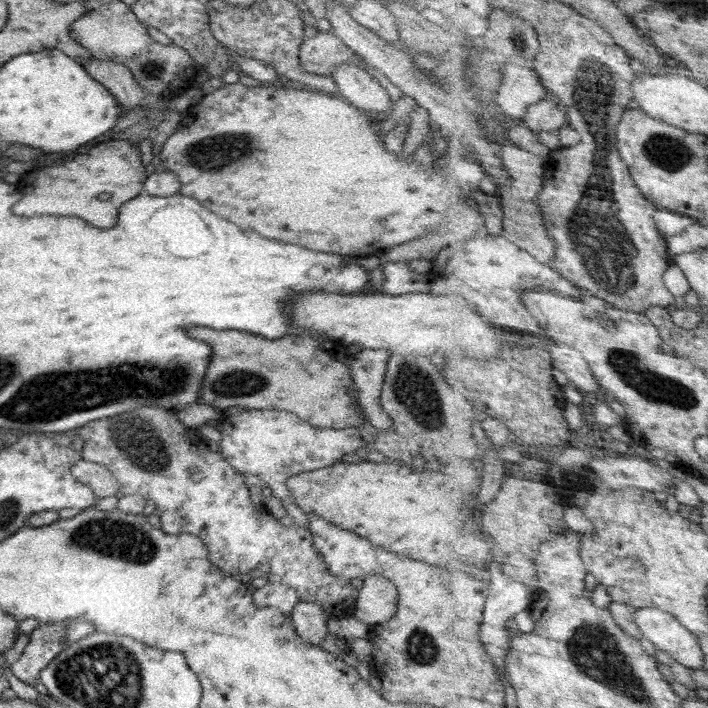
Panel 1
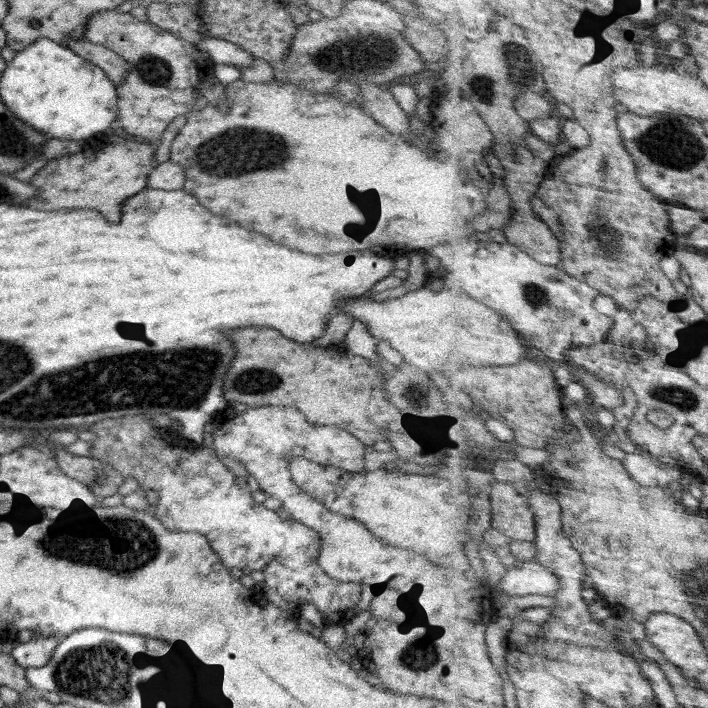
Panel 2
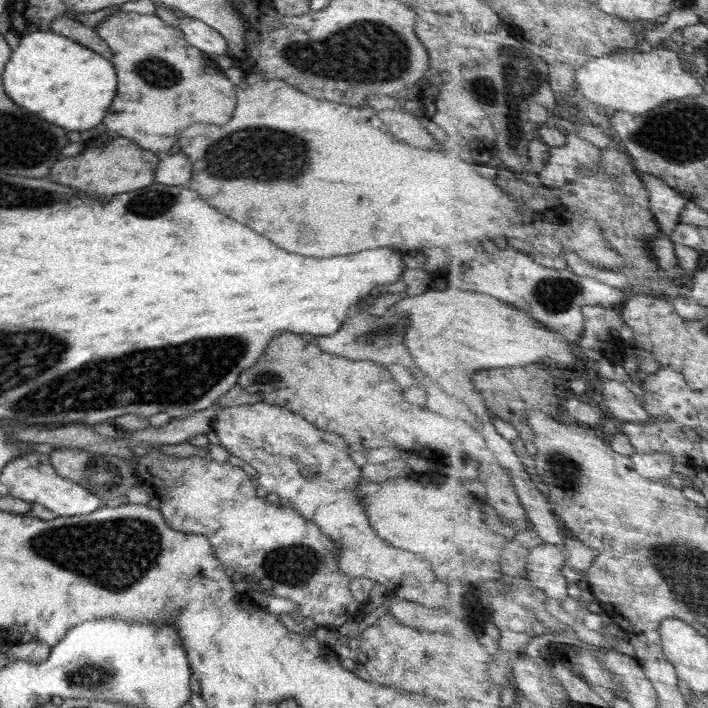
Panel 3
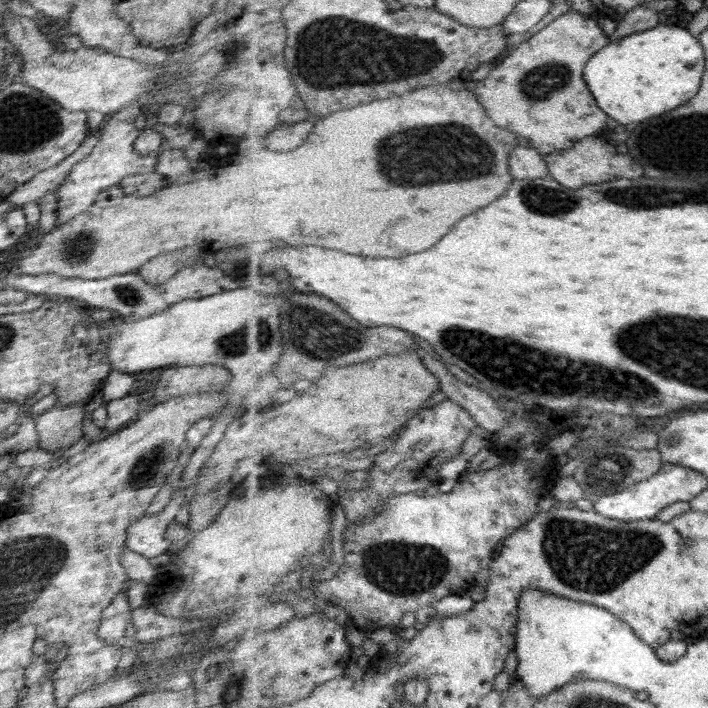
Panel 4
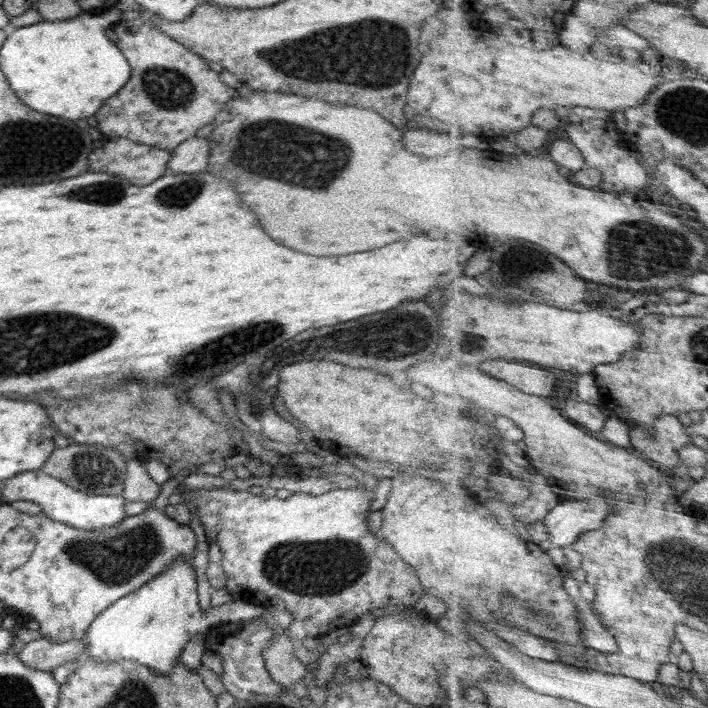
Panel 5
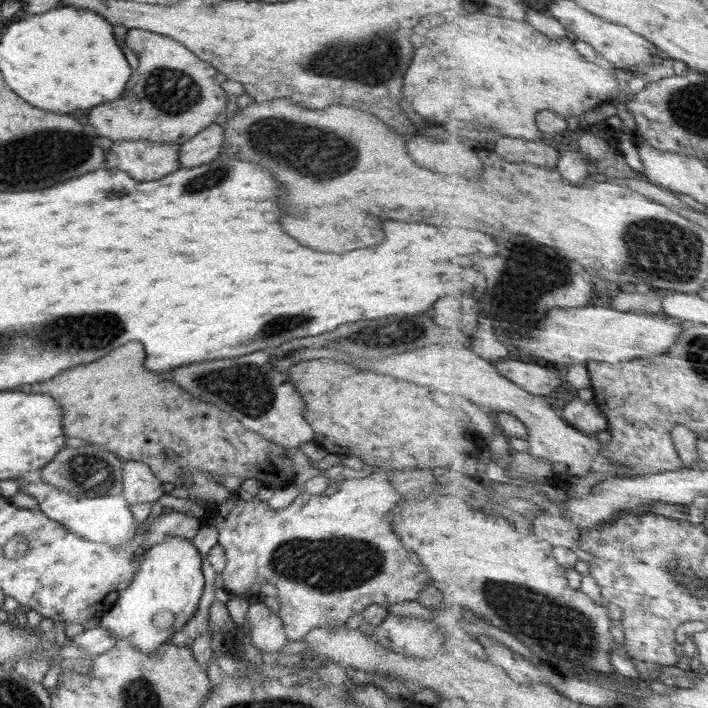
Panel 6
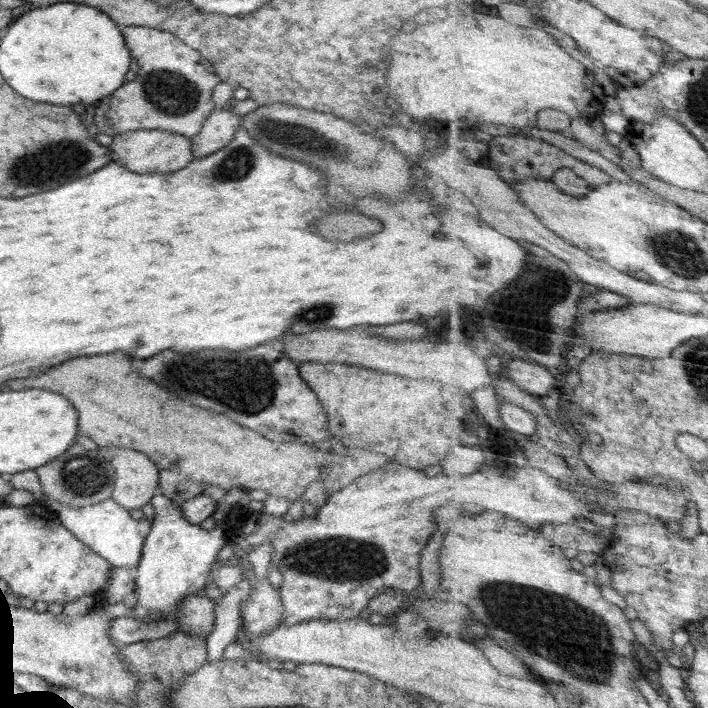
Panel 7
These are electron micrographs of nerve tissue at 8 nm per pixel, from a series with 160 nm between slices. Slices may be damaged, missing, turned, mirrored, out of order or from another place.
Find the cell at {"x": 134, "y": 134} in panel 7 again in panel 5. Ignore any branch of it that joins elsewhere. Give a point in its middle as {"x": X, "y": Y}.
{"x": 140, "y": 164}

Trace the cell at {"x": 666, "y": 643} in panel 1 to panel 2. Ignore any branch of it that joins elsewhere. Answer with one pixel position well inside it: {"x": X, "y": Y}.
{"x": 683, "y": 644}

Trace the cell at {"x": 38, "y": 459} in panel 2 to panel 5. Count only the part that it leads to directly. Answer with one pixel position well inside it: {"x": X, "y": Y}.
{"x": 64, "y": 505}

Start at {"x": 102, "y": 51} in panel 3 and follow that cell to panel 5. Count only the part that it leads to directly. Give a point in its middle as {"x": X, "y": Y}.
{"x": 55, "y": 5}

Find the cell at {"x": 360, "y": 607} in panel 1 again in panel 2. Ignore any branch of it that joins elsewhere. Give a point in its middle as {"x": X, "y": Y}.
{"x": 389, "y": 604}

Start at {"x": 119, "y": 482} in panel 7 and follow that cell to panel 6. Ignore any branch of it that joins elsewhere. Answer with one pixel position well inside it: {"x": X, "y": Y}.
{"x": 140, "y": 485}

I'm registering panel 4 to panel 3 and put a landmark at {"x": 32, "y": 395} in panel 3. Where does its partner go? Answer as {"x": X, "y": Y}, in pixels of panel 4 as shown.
{"x": 675, "y": 395}

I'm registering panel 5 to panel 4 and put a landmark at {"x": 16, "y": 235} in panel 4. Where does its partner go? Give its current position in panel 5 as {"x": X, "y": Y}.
{"x": 691, "y": 235}

